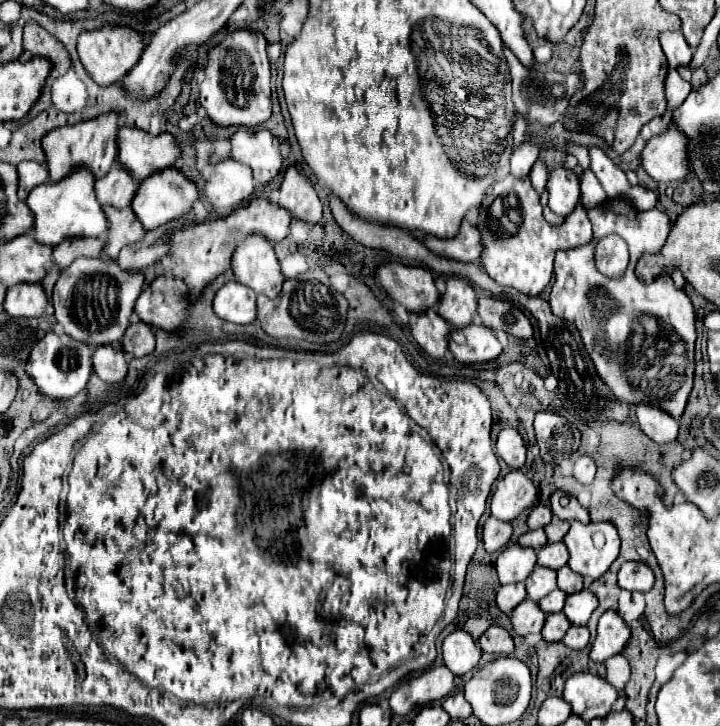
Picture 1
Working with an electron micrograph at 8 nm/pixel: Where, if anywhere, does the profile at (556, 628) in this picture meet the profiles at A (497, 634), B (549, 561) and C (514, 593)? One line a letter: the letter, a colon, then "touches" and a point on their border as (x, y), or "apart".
A: apart
B: apart
C: apart

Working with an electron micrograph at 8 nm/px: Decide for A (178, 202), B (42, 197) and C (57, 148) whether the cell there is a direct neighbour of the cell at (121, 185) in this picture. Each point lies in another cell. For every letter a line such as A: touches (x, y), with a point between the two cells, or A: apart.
A: touches (134, 193)
B: touches (96, 195)
C: touches (107, 172)

